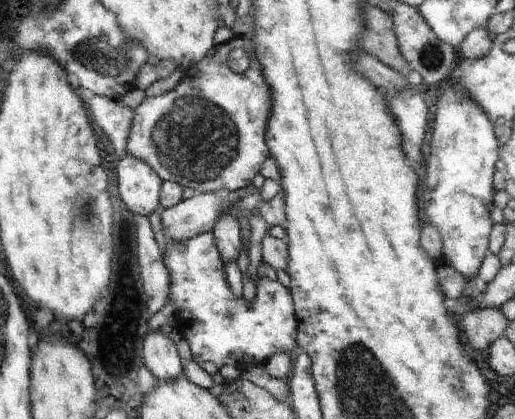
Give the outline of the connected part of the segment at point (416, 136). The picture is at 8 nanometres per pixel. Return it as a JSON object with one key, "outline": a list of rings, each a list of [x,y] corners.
{"outline":[[[404,91],[399,96],[389,98],[389,108],[397,118],[405,156],[409,160],[421,162],[423,138],[427,134],[427,127],[432,122],[432,111],[429,111],[423,94]]]}

